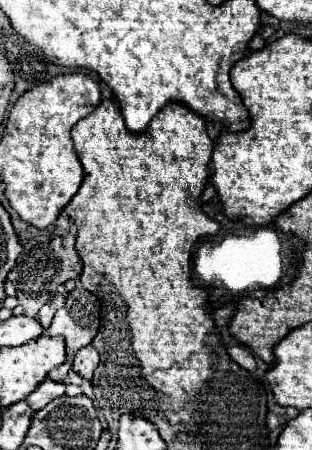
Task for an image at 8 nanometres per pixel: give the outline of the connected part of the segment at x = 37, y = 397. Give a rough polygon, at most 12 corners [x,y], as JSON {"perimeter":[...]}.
{"perimeter":[[46,379],[26,399],[34,411],[66,395],[66,385]]}

